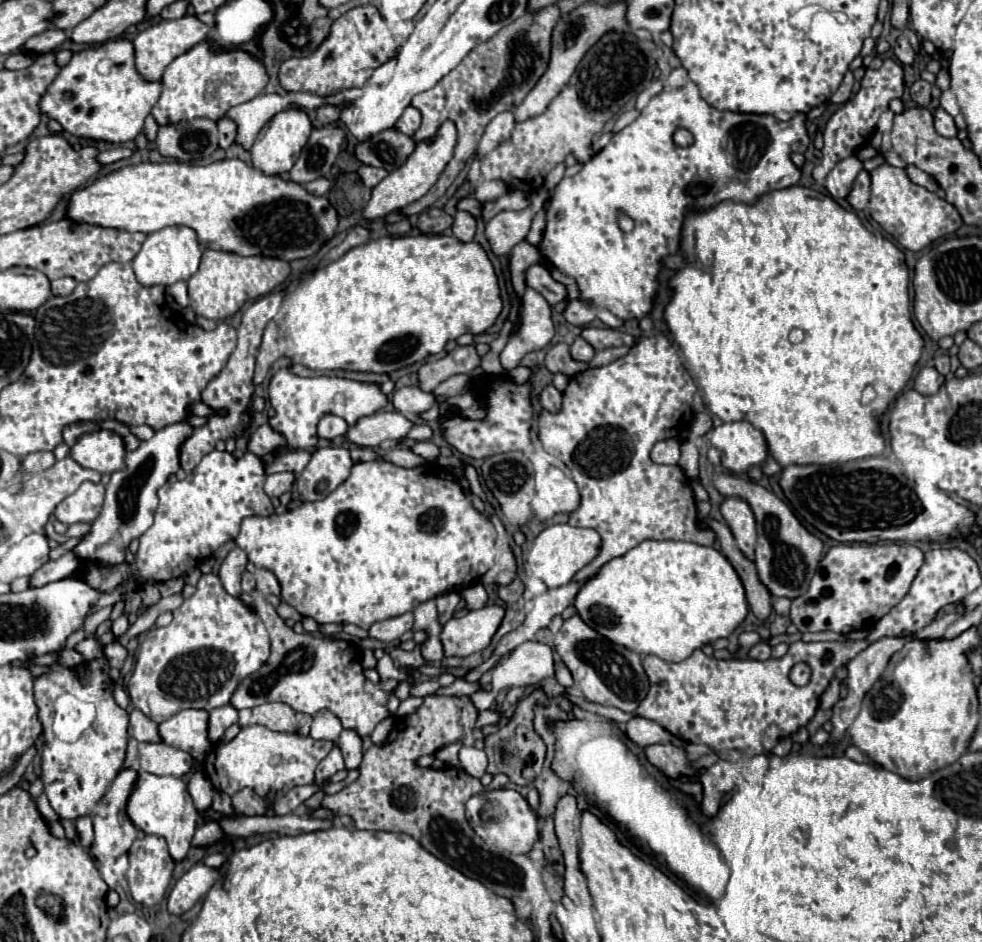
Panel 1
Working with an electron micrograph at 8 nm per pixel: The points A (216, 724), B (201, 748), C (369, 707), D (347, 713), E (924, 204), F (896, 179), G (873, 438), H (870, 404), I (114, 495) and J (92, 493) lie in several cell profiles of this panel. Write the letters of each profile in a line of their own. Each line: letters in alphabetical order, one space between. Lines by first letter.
A
B
C D
E F
G H
I
J

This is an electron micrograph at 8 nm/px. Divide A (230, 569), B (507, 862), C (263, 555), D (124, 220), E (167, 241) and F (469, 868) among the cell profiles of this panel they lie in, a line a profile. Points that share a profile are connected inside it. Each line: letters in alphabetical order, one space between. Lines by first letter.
A
B F
C
D
E

